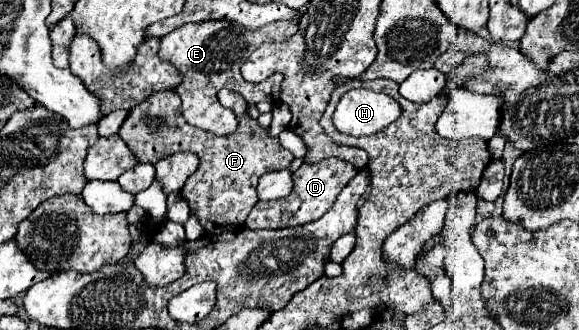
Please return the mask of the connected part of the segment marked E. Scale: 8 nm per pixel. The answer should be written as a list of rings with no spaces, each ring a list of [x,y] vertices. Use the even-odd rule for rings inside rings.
[[[217,20],[217,22],[201,22],[201,24],[187,24],[177,30],[173,30],[169,36],[161,38],[159,58],[173,64],[177,72],[181,74],[181,86],[175,86],[175,92],[181,98],[181,112],[185,120],[205,132],[213,132],[217,136],[229,136],[237,130],[235,114],[227,108],[223,108],[217,100],[217,92],[221,88],[229,88],[245,98],[249,104],[257,104],[261,100],[267,100],[269,104],[275,104],[279,100],[279,86],[281,86],[281,74],[273,74],[267,78],[267,82],[247,82],[241,76],[241,64],[249,58],[253,50],[257,50],[265,42],[285,42],[293,34],[297,34],[295,22],[273,22],[261,30],[241,30],[241,26],[233,26],[233,22]]]

